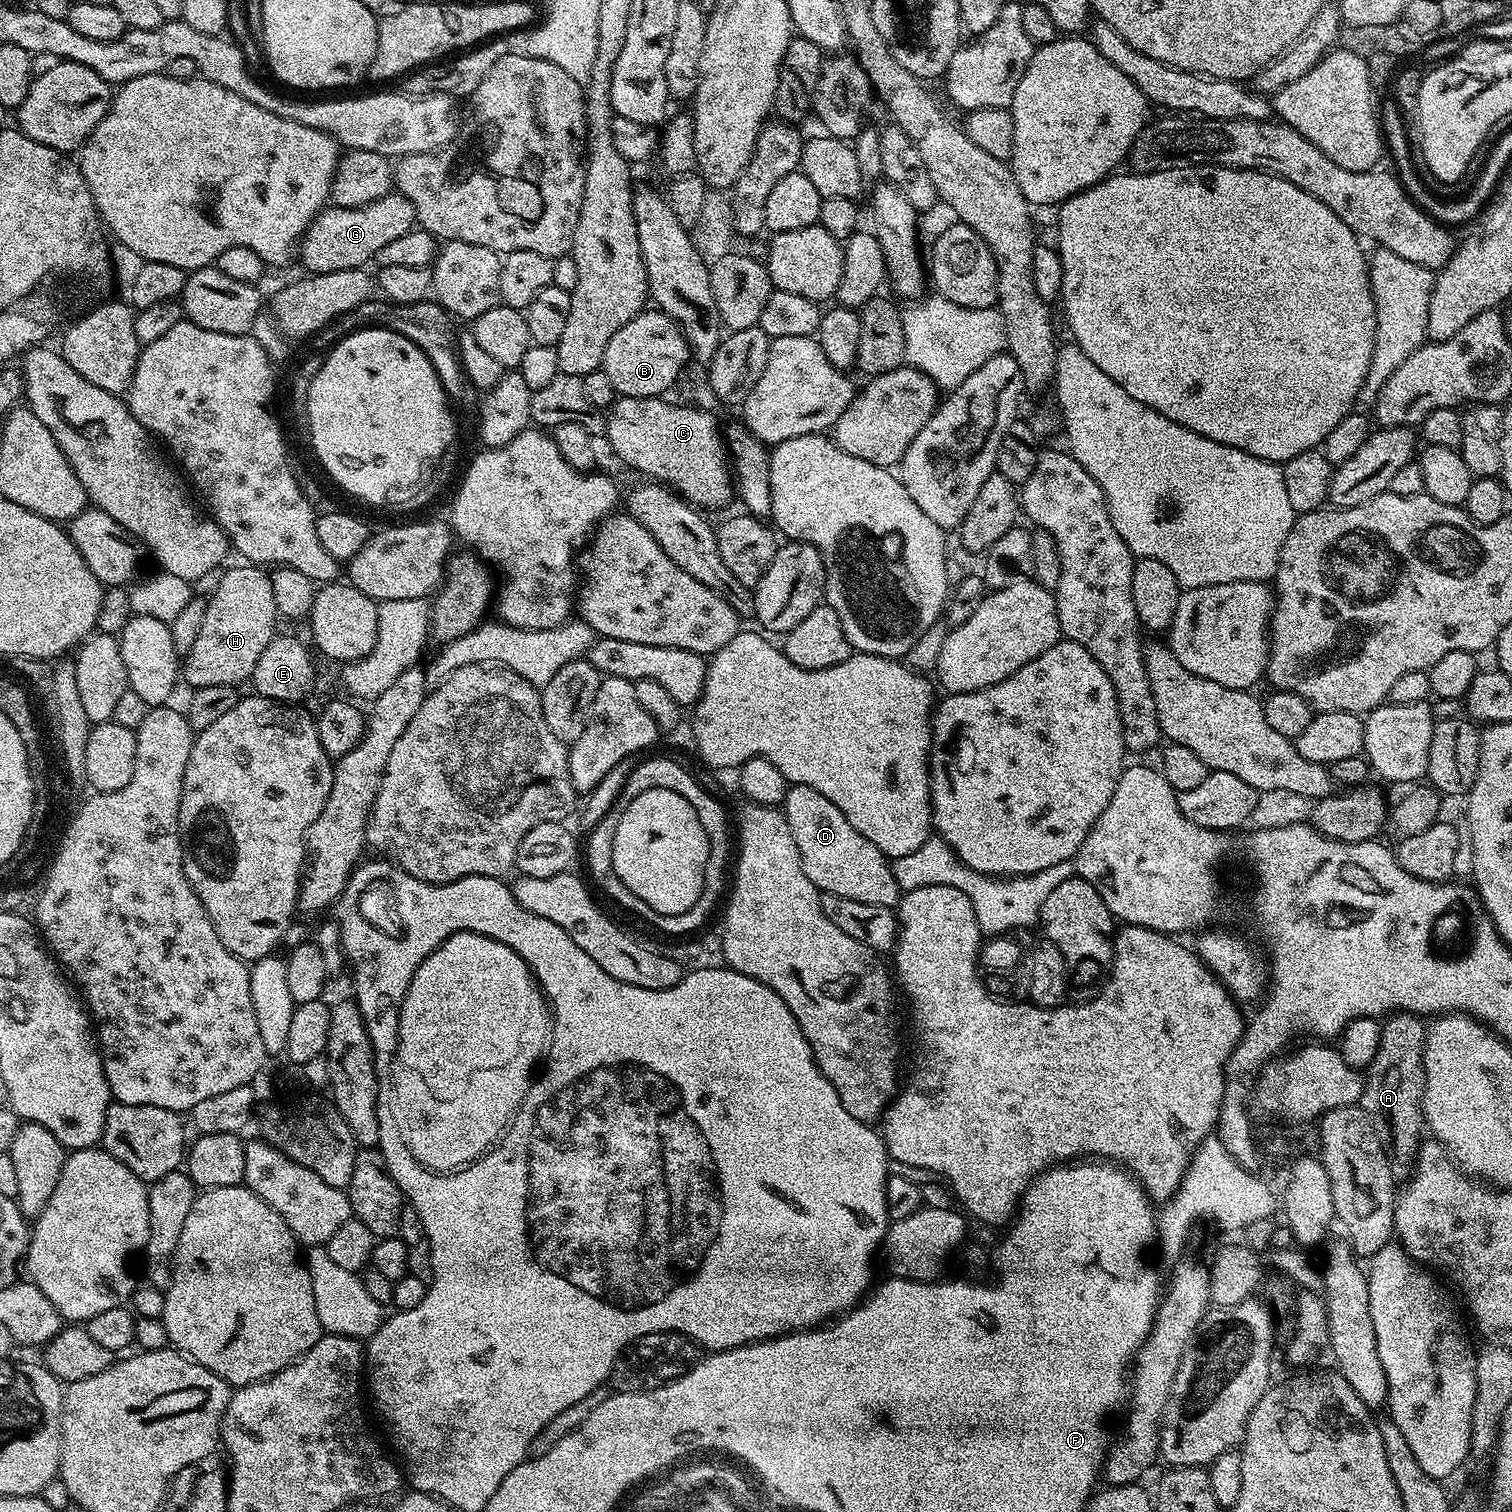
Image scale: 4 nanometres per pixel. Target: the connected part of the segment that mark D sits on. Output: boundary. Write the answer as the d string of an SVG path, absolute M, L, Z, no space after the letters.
M793 784L784 796L782 811L788 819L790 834L794 834L802 870L806 870L806 878L816 888L842 898L854 898L854 902L874 902L874 906L891 909L899 905L902 893L898 882L894 882L889 857L870 838L862 838L830 798L822 798L810 786Z

